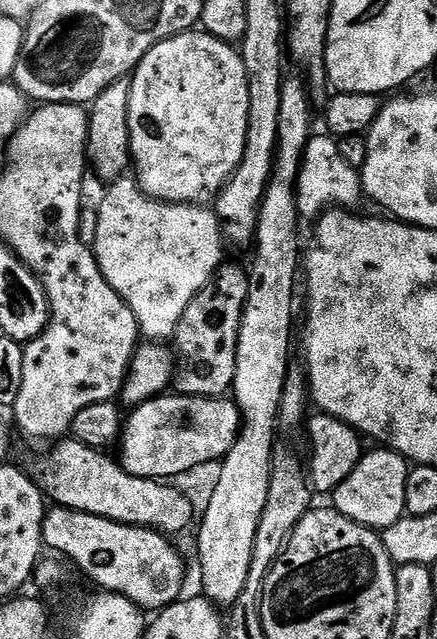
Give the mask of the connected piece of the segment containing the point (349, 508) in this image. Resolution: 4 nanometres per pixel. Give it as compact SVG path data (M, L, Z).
M380 450L384 452L365 451L360 457L358 466L350 470L350 478L336 487L331 493L330 500L337 512L350 518L355 524L362 524L373 530L383 530L394 526L394 522L401 520L406 514L406 486L408 485L408 474L410 471L409 461L405 460L398 452L391 450Z

